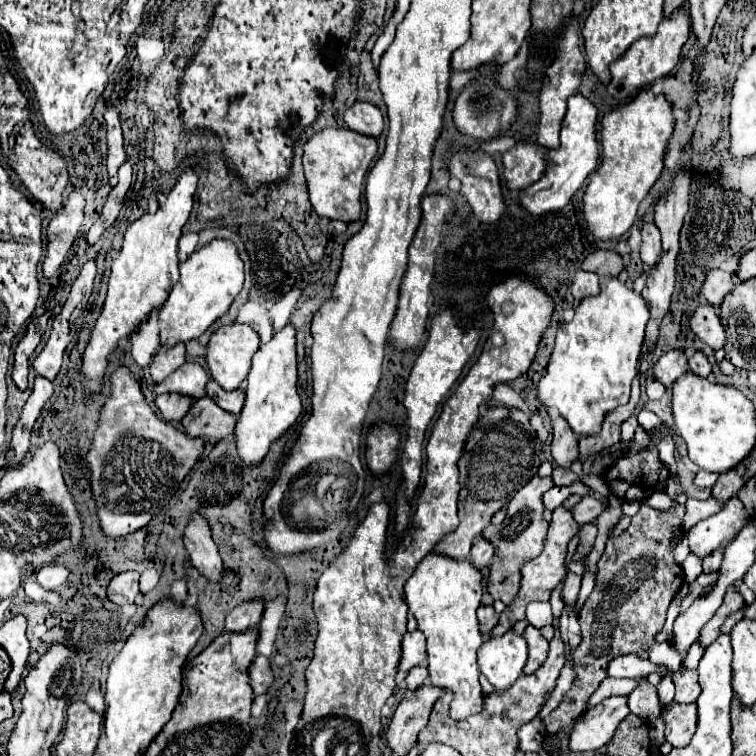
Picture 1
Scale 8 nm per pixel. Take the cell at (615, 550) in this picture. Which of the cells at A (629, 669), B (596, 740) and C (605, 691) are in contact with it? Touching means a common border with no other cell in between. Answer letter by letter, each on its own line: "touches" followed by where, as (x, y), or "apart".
A: touches (621, 655)
B: touches (579, 717)
C: touches (594, 691)

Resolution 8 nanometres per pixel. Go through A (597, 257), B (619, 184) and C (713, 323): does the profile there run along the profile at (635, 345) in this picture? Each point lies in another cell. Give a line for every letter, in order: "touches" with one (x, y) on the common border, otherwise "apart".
A: touches (608, 276)
B: apart
C: apart

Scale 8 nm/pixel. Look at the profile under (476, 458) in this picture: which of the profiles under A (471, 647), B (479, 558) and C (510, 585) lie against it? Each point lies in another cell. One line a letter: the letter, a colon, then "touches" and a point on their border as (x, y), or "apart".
A: touches (449, 557)
B: touches (471, 547)
C: touches (521, 487)

